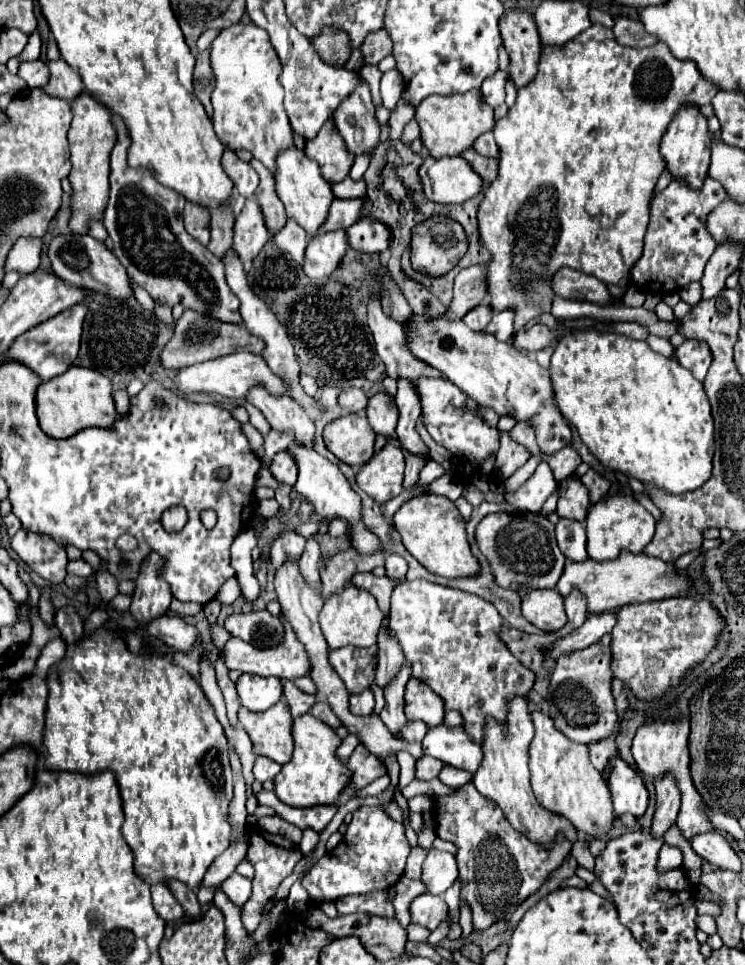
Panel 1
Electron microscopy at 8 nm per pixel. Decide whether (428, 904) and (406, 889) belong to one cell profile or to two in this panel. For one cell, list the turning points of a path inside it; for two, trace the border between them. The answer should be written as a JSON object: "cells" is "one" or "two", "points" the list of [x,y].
{"cells":"two","points":[[410,919],[409,908],[411,902],[417,896],[427,893]]}

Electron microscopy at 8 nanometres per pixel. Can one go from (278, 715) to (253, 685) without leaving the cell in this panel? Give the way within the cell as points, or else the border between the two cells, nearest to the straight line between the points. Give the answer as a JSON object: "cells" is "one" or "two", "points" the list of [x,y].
{"cells":"two","points":[[242,705],[251,712],[264,712],[273,707],[273,704],[283,700]]}

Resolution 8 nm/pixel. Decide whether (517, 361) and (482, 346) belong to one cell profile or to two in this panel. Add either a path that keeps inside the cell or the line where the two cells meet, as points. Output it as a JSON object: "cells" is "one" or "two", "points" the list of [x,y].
{"cells":"one","points":[[497,357]]}

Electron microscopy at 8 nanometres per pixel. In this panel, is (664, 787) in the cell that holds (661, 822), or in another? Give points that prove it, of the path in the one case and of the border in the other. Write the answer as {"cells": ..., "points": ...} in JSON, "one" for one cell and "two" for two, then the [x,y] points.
{"cells":"one","points":[[665,799]]}

